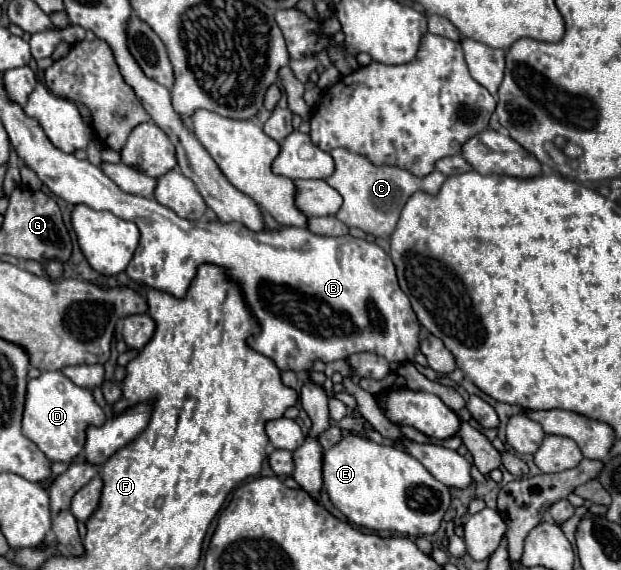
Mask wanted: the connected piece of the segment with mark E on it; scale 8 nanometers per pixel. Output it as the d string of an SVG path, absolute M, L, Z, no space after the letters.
M347 431L341 443L325 451L323 487L349 523L369 531L391 531L411 537L433 535L451 505L449 489L407 451L391 443L377 445Z

